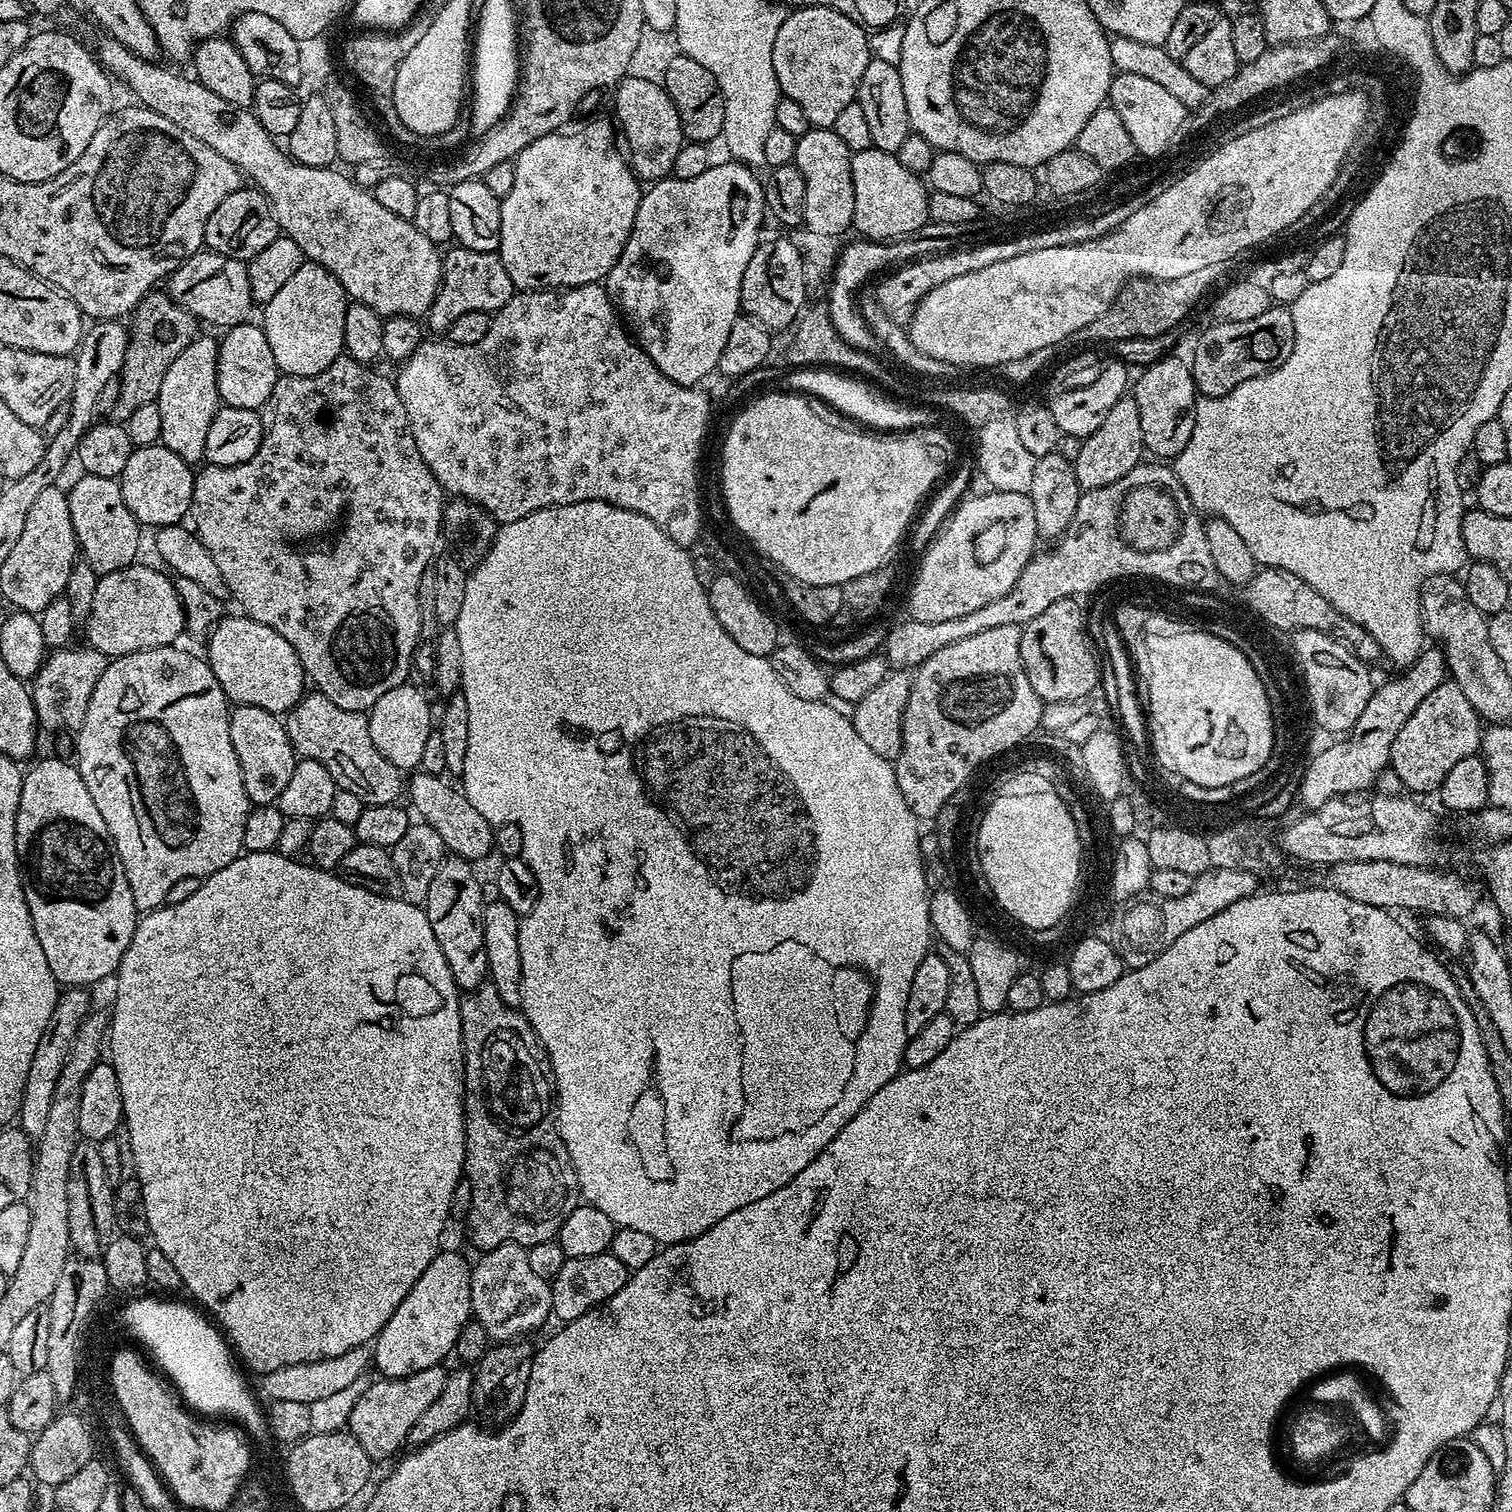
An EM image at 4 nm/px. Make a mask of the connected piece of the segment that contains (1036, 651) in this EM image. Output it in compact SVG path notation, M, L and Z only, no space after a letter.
M1076 598L1059 600L1023 625L1020 653L1024 669L1040 699L1047 703L1061 704L1091 697L1091 692L1100 684L1102 656L1092 635L1089 613L1080 604L1083 603Z

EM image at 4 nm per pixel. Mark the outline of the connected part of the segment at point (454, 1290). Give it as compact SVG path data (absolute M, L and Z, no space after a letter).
M441 1250L422 1270L422 1278L414 1282L410 1294L402 1298L398 1310L390 1314L390 1322L382 1326L374 1341L374 1368L381 1377L402 1380L418 1370L443 1365L444 1359L453 1355L458 1334L470 1323L472 1299L470 1278L472 1264L456 1252Z

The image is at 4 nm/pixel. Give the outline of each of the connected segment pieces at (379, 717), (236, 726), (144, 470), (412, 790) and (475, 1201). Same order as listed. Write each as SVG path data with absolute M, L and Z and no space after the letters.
M405 682L394 686L394 690L382 694L378 702L367 713L370 726L370 738L374 738L374 746L378 746L378 754L386 758L395 768L401 770L419 769L422 754L426 747L426 738L434 731L434 716L428 705L428 696L420 688L415 688L412 682Z
M238 704L231 709L230 742L234 742L234 754L242 766L242 782L253 805L275 804L290 783L290 774L298 753L292 747L285 721L277 713L267 712L253 704Z
M159 442L133 447L126 467L118 477L122 498L141 525L152 524L153 529L167 524L181 523L189 515L192 506L193 469L174 450Z
M417 771L413 776L416 776L416 777L414 777L413 780L409 779L406 784L407 795L409 794L412 795L413 805L411 804L411 807L414 809L414 812L415 812L414 807L416 807L416 812L418 815L420 815L417 817L419 817L419 819L423 821L423 823L429 824L430 826L434 826L434 830L438 830L438 834L440 835L440 837L442 837L442 842L444 843L445 849L447 849L447 851L451 853L453 857L459 858L461 860L466 860L469 862L477 862L476 860L484 860L487 858L488 855L491 854L491 852L494 852L493 821L487 820L486 818L482 818L482 814L478 810L474 810L474 806L470 806L470 802L468 801L468 799L466 799L466 797L464 797L463 791L461 791L459 787L451 788L451 786L447 784L446 782L447 779L445 779L444 776L435 776L434 774L430 774L429 772Z
M484 983L475 992L465 995L460 1002L460 1021L462 1022L462 1038L464 1039L464 1176L472 1187L472 1205L468 1211L466 1227L472 1244L486 1253L503 1244L520 1244L523 1248L533 1248L538 1242L550 1242L557 1239L562 1230L562 1222L570 1218L570 1214L582 1202L578 1174L572 1165L570 1154L560 1137L560 1129L554 1111L554 1077L552 1063L548 1060L548 1051L540 1045L536 1032L530 1026L520 1008L511 1008L498 998L494 986Z

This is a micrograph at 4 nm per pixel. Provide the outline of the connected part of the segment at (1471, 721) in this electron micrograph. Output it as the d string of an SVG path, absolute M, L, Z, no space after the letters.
M1445 682L1430 690L1430 694L1426 694L1426 698L1418 702L1418 710L1414 710L1410 718L1406 718L1402 730L1398 731L1398 736L1394 739L1388 763L1390 772L1410 791L1435 793L1442 778L1450 774L1457 762L1462 762L1462 758L1477 755L1481 748L1480 716L1474 706L1470 706L1466 694L1462 694L1457 684Z

